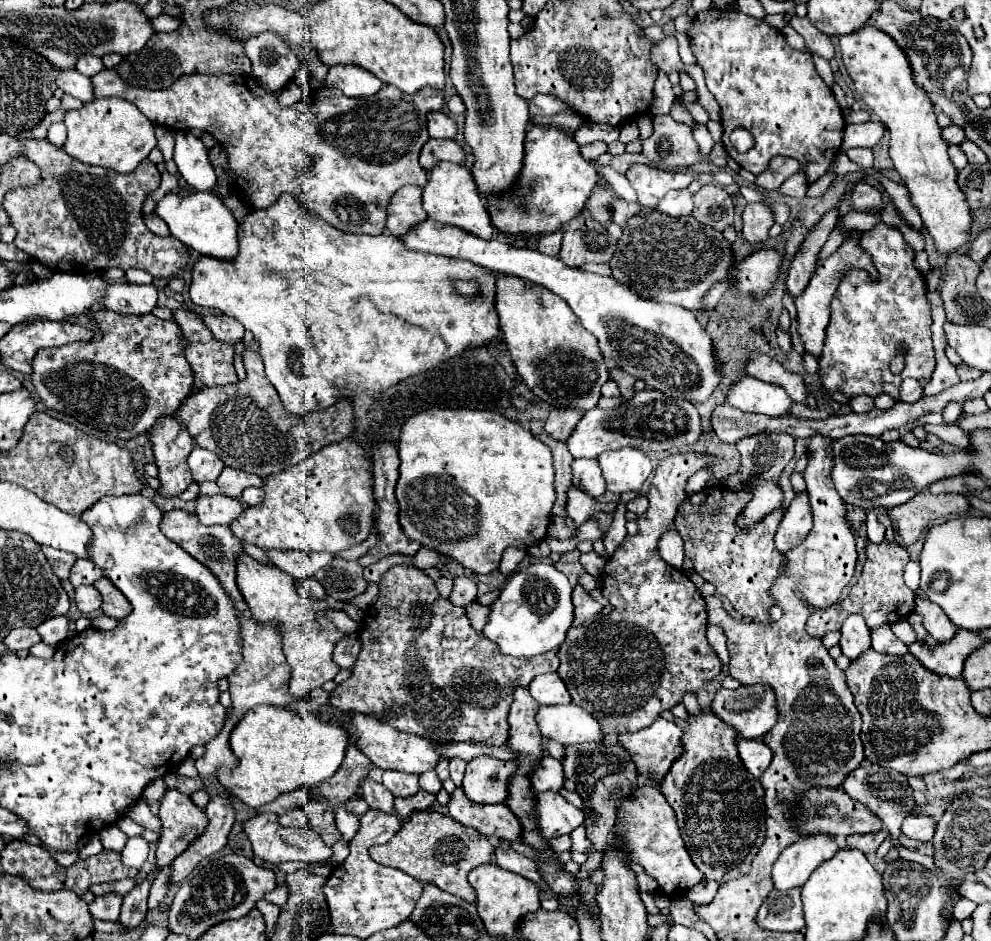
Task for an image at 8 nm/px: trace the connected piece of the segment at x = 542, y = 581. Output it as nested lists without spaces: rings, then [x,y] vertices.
[[[536,562],[514,572],[500,588],[496,602],[490,606],[484,636],[492,640],[500,652],[516,658],[530,658],[548,650],[558,650],[572,626],[572,586],[568,578],[550,562]]]

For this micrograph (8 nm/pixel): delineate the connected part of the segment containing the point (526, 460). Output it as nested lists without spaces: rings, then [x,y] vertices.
[[[430,408],[406,420],[398,440],[400,478],[396,498],[404,534],[422,546],[448,554],[460,566],[490,574],[498,570],[504,548],[528,548],[546,538],[554,492],[554,468],[550,448],[530,430],[496,412],[470,408]]]

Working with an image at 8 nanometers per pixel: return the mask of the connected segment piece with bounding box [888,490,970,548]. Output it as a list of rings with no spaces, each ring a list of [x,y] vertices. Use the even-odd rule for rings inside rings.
[[[920,492],[912,500],[902,506],[888,510],[888,518],[892,522],[896,542],[902,548],[912,546],[918,540],[918,534],[924,532],[934,518],[942,516],[960,516],[970,508],[966,496],[962,494],[930,494]]]

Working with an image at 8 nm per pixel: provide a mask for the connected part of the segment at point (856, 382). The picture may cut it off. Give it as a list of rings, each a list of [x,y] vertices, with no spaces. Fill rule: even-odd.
[[[878,222],[872,230],[860,234],[860,248],[872,256],[872,262],[880,274],[880,282],[872,282],[870,274],[862,268],[850,268],[844,274],[844,280],[840,282],[836,294],[832,296],[832,314],[830,314],[830,324],[826,328],[826,340],[824,340],[824,350],[820,356],[820,380],[826,390],[838,390],[846,396],[858,396],[858,394],[868,394],[868,396],[878,396],[882,394],[882,384],[890,382],[900,386],[900,382],[906,376],[924,380],[932,376],[934,372],[934,346],[932,346],[932,332],[930,332],[930,302],[926,298],[926,280],[922,272],[914,266],[914,250],[904,242],[902,232],[896,226],[888,226],[884,222]],[[906,344],[906,368],[900,374],[892,374],[888,364],[892,356],[898,352],[898,346]]]

